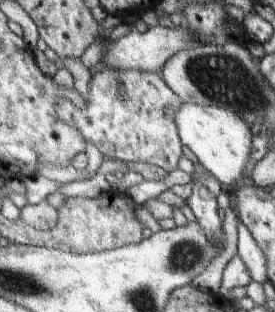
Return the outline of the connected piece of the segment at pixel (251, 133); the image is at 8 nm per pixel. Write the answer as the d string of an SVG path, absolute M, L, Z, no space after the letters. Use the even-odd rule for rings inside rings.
M185 102L177 112L176 124L184 145L196 156L200 165L221 183L240 183L244 180L244 174L248 175L257 132L241 114L219 106Z

